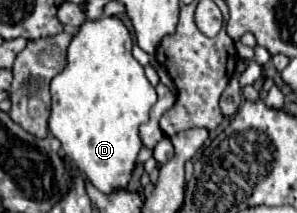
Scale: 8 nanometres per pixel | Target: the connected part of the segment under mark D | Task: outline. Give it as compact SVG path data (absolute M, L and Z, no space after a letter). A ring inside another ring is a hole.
M104 17L98 21L84 23L68 45L68 65L50 83L52 95L52 115L48 121L50 133L60 141L62 153L84 173L90 183L104 195L114 195L126 189L136 157L142 149L140 125L148 121L150 107L156 103L156 91L144 75L144 67L132 57L132 37L128 29L116 17Z

